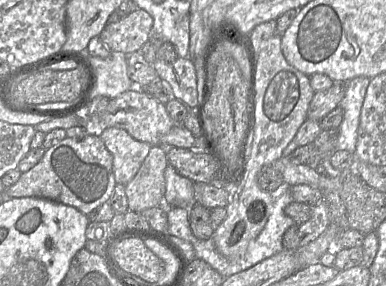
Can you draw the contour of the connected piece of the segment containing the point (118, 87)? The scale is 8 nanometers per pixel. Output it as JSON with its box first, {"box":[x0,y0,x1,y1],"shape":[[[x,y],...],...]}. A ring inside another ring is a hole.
{"box":[84,52,142,99],"shape":[[[112,52],[107,58],[92,57],[84,54],[87,65],[93,74],[90,98],[105,96],[113,99],[130,89],[142,89],[134,85],[127,69],[128,55]]]}

